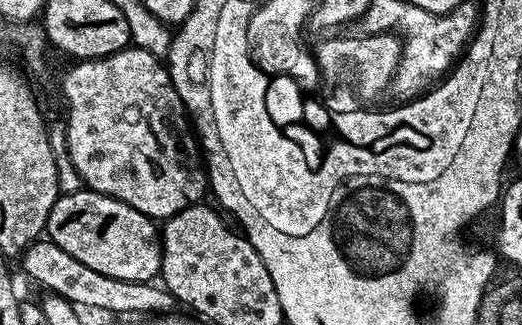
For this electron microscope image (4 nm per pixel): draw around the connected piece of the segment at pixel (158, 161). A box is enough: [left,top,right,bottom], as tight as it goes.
[63,48,209,220]

